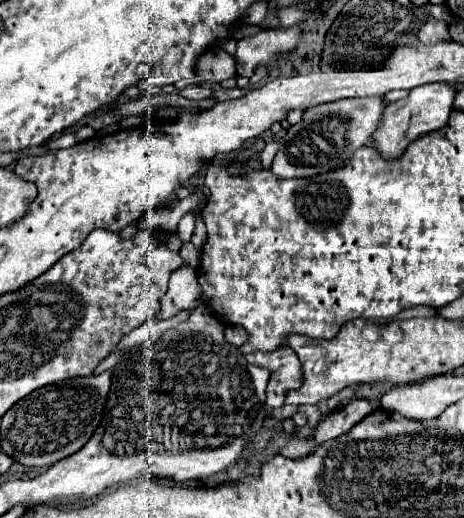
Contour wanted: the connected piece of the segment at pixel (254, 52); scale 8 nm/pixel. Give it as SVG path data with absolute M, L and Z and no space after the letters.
M299 24L283 30L263 30L257 32L255 36L243 38L237 42L237 52L235 52L235 62L237 62L237 76L253 76L255 68L265 64L269 58L281 56L299 42L301 38L301 28Z

